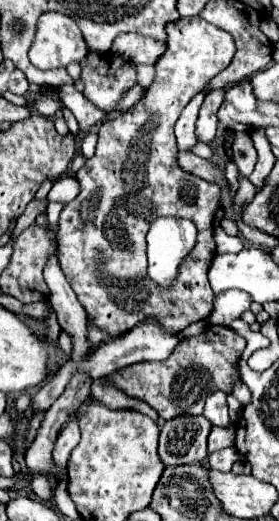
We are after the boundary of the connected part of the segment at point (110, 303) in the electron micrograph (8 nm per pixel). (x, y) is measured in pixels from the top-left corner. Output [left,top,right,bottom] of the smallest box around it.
[58,17,236,337]

